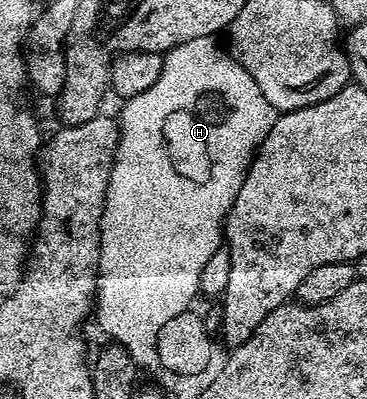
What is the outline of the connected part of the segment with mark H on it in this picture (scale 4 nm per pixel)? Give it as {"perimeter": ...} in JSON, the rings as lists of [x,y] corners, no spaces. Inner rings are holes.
{"perimeter":[[[212,36],[204,38],[192,38],[192,42],[177,44],[162,58],[160,78],[144,94],[136,94],[136,98],[125,101],[121,106],[122,116],[118,120],[118,149],[114,155],[112,174],[106,191],[106,209],[102,212],[102,238],[98,254],[98,266],[96,269],[96,312],[98,308],[98,324],[107,332],[109,339],[120,347],[129,350],[136,348],[157,349],[158,335],[164,326],[176,314],[187,311],[199,295],[198,283],[200,272],[208,263],[208,258],[216,253],[218,247],[224,244],[224,225],[230,215],[230,207],[236,202],[236,194],[240,194],[240,186],[244,186],[246,172],[250,163],[254,161],[254,155],[258,153],[258,147],[264,142],[268,130],[272,130],[276,113],[272,102],[260,94],[260,86],[240,66],[237,60],[225,47],[218,45],[219,41]]]}

